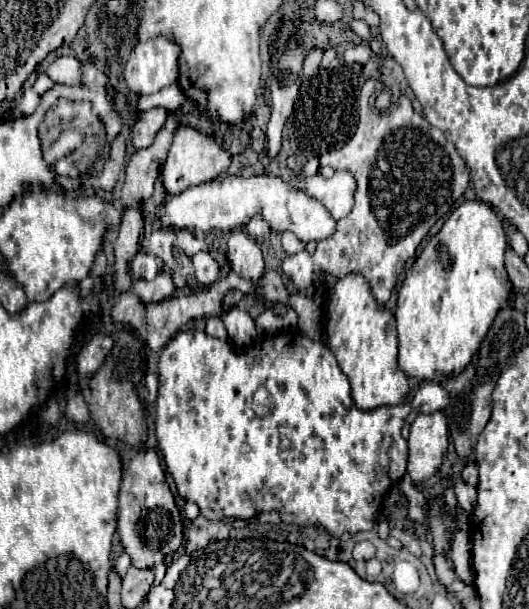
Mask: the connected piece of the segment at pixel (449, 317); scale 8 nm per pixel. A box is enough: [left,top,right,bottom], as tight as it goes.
[398,200,512,380]

